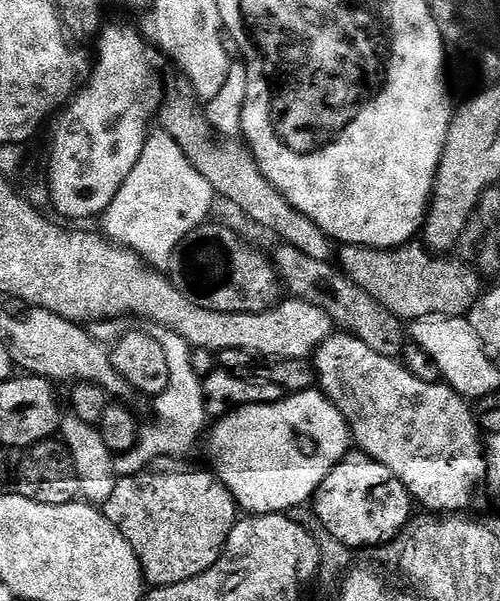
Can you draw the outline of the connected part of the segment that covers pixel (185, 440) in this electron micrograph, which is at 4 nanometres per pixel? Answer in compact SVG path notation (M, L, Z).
M164 331L159 334L162 343L162 351L166 351L166 363L170 367L170 383L166 391L155 398L156 413L165 421L172 425L172 441L148 441L141 440L135 449L129 453L119 454L115 458L116 472L120 477L129 477L132 473L137 473L145 469L152 461L157 461L160 457L171 457L173 455L184 455L191 441L196 441L205 432L210 418L206 411L206 403L202 399L202 377L196 374L196 365L192 362L194 350L178 335Z

